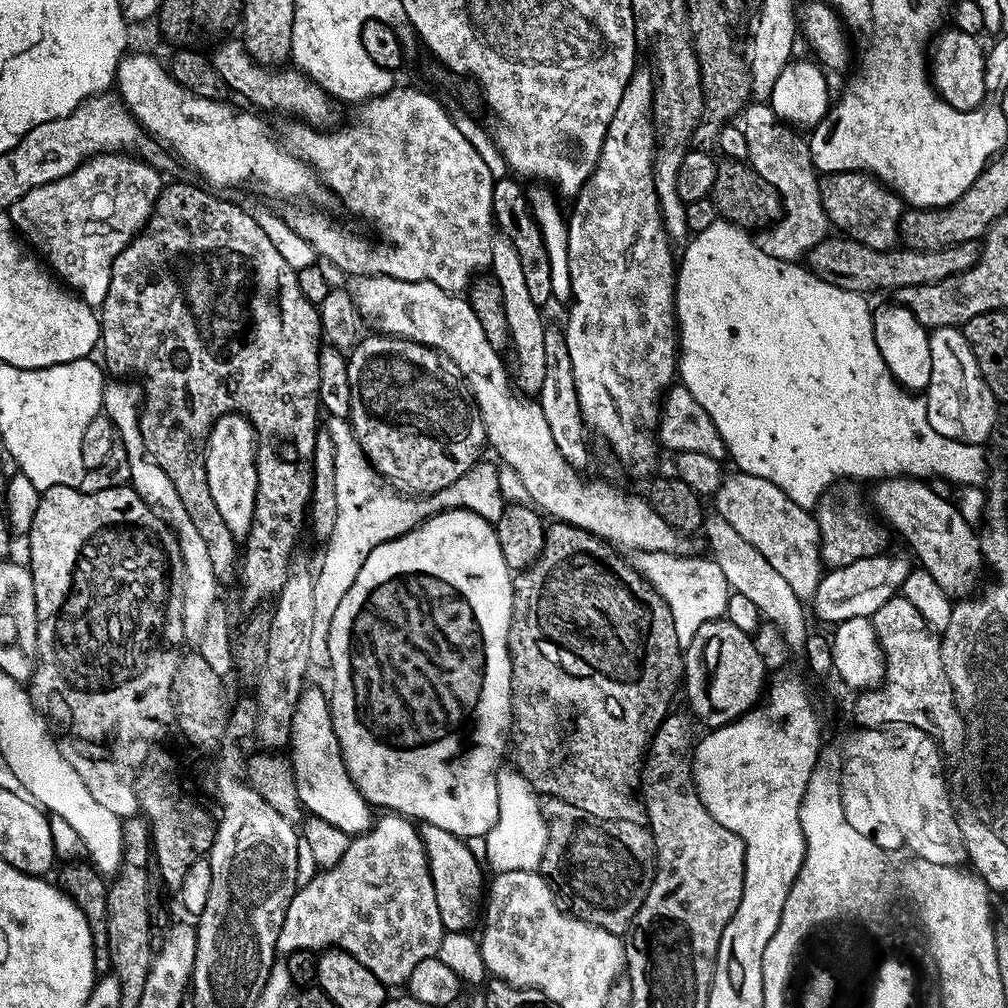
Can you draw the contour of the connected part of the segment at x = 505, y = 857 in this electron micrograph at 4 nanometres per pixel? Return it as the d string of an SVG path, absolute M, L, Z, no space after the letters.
M516 784L509 792L507 789L503 793L498 818L485 836L487 863L492 863L496 872L510 870L535 872L542 862L547 837L548 821L542 800L540 804L535 790L530 785Z

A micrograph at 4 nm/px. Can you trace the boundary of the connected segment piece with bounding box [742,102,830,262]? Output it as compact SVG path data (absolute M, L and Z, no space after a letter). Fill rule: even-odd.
M768 102L749 103L742 113L742 127L746 134L747 163L752 165L752 169L759 176L766 178L766 182L770 182L770 186L774 186L774 190L778 190L780 201L784 203L783 216L772 227L755 233L754 239L758 250L762 250L762 254L766 254L770 258L793 262L803 261L808 252L814 250L814 246L818 246L818 242L825 240L830 232L828 215L826 210L822 210L820 182L812 162L812 152L808 149L808 140L797 129L788 127L776 117Z

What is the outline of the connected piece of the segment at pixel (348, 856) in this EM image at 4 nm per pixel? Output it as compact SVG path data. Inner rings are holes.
M399 814L387 815L377 815L368 831L353 835L346 846L346 852L338 858L338 862L334 866L317 871L315 873L317 876L313 880L308 880L305 884L303 881L297 887L296 893L292 896L290 906L284 915L282 930L278 934L277 953L287 954L309 950L327 950L333 946L342 948L354 958L358 958L358 962L362 962L362 966L366 966L366 970L370 970L370 974L374 974L374 978L378 978L381 984L385 986L393 986L392 984L403 985L410 976L410 970L414 970L414 966L418 966L418 962L437 955L439 944L442 942L446 931L442 924L442 917L439 914L438 903L434 894L434 882L431 881L431 872L428 869L428 860L424 852L420 829L409 817Z

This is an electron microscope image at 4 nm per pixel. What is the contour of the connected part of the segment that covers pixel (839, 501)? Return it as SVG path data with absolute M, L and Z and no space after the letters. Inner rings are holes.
M844 482L829 488L820 497L820 503L814 509L816 525L820 528L820 558L828 568L850 566L850 562L858 558L878 556L885 551L885 529L880 529L868 517L868 512L864 509L864 500L855 487L855 483Z

